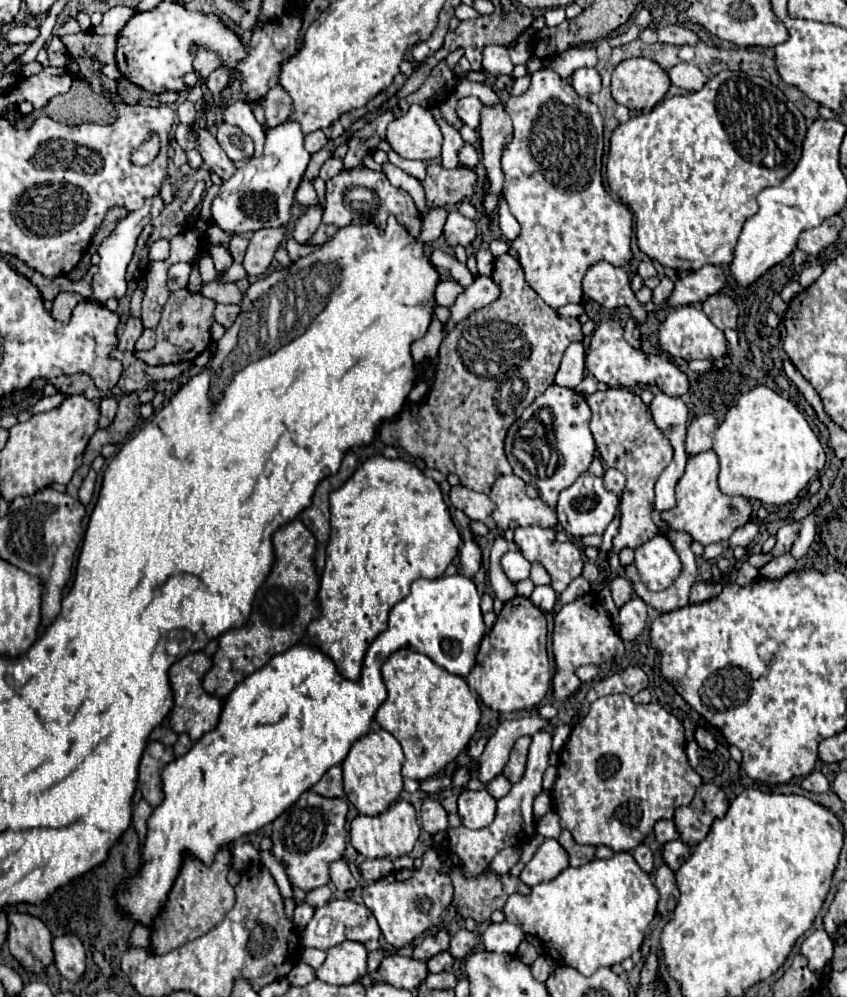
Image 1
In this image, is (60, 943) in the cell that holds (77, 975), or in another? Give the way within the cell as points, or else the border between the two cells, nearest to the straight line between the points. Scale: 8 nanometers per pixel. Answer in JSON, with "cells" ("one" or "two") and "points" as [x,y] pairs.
{"cells":"one","points":[[79,968]]}

